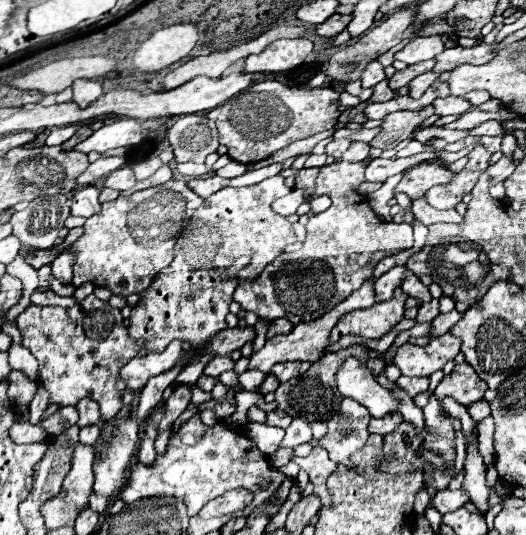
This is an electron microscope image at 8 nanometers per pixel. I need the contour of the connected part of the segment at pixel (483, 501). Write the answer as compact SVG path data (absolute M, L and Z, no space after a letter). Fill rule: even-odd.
M477 436L467 442L467 458L465 458L465 466L463 466L463 472L465 472L463 490L467 492L469 502L473 502L481 514L487 514L489 512L487 500L489 500L491 488L487 486L487 480L485 480L487 468L483 464L483 456L479 454L477 446L479 446Z

